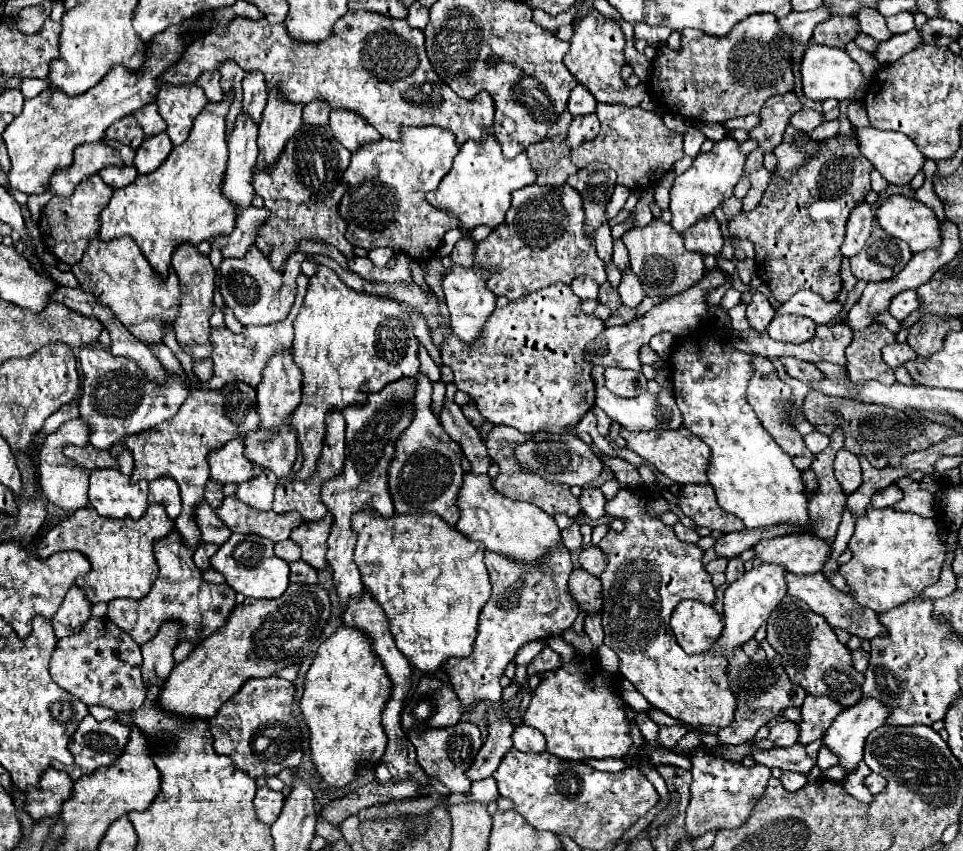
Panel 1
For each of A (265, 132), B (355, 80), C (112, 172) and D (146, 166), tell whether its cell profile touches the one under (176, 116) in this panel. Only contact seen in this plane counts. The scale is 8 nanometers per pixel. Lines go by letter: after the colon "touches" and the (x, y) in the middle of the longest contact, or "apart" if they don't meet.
A: apart
B: touches (184, 84)
C: apart
D: touches (169, 138)

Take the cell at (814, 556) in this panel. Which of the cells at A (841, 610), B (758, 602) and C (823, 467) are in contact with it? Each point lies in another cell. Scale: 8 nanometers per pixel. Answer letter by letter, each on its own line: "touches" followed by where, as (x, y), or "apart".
A: touches (804, 574)
B: touches (778, 564)
C: touches (822, 538)

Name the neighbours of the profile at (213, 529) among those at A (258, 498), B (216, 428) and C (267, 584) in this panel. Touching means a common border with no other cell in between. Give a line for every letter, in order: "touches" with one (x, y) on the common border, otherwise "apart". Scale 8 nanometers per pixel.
A: apart
B: touches (195, 522)
C: touches (226, 541)

